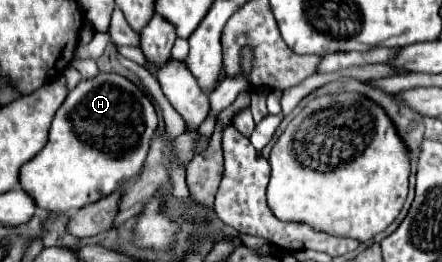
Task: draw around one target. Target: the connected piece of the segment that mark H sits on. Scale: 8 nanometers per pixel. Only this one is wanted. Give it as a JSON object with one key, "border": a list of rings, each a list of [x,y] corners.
{"border":[[[97,74],[97,78],[81,80],[75,90],[71,90],[65,102],[59,106],[51,130],[49,142],[45,148],[27,164],[21,166],[19,172],[19,186],[25,190],[37,204],[47,212],[69,212],[99,198],[119,190],[131,178],[141,174],[143,162],[149,152],[149,140],[157,128],[157,112],[151,100],[127,78],[119,74]]]}

